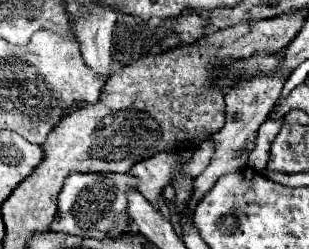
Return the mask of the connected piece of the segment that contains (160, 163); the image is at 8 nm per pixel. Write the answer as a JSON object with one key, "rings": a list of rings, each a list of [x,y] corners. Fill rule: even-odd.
{"rings":[[[158,152],[152,158],[146,158],[132,166],[128,174],[136,178],[136,188],[138,192],[156,208],[160,210],[166,218],[170,218],[168,204],[162,196],[164,186],[168,186],[174,178],[174,170],[180,162],[180,154],[174,152]]]}

